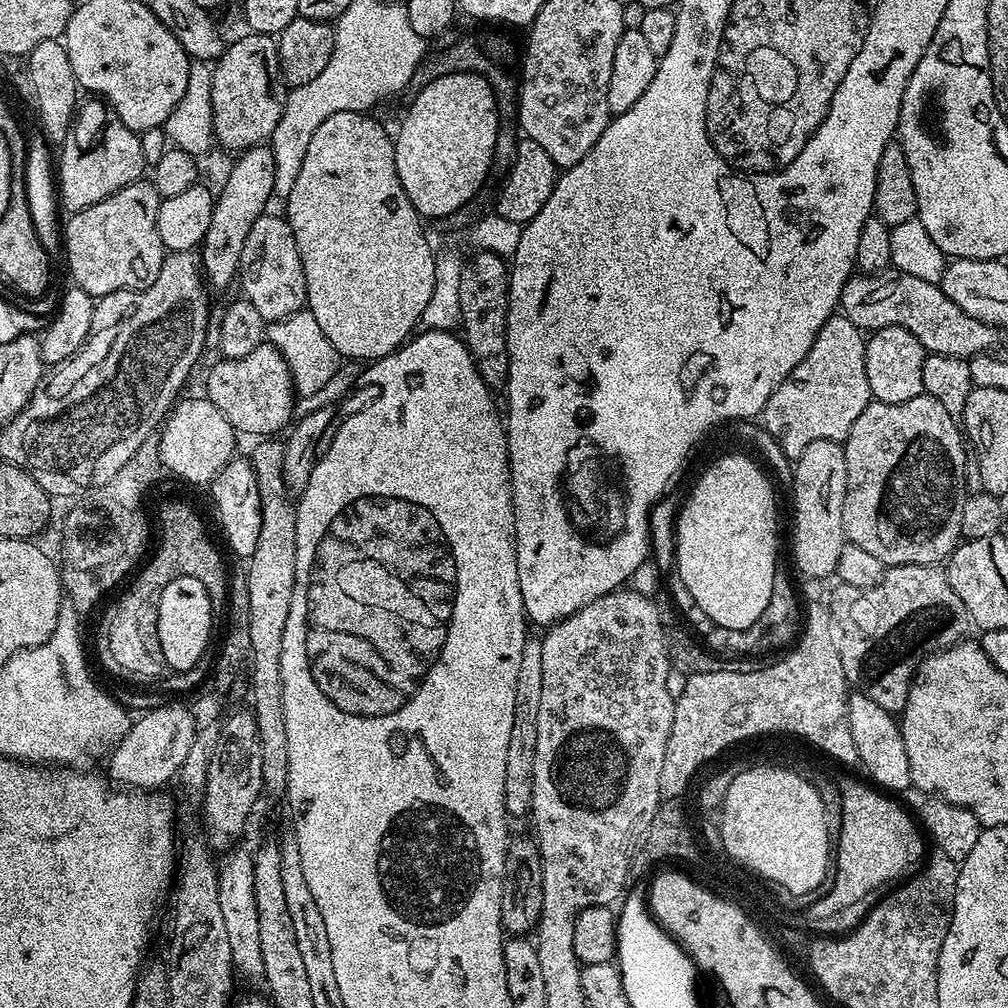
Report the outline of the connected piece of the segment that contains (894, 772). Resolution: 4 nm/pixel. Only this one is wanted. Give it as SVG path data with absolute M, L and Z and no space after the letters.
M852 690L848 693L848 721L854 746L858 746L858 761L868 771L867 779L892 794L909 791L912 788L910 758L906 758L906 742L902 742L897 717L882 710L878 702Z

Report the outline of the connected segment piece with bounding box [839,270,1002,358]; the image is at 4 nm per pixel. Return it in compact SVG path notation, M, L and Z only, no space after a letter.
M895 270L875 274L853 274L846 286L842 286L839 311L861 330L875 330L886 326L902 326L922 342L925 353L937 352L943 356L971 358L988 354L999 342L1001 329L978 318L970 318L966 310L954 306L946 298L939 284L922 282L914 274L902 274Z

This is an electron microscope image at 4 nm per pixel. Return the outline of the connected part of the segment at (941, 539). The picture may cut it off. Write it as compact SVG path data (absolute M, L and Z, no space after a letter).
M927 394L918 398L910 398L910 402L898 402L897 404L872 400L866 406L866 410L862 410L862 414L858 414L854 426L850 426L850 434L842 443L846 454L846 498L842 502L842 526L847 543L862 546L862 550L874 554L874 558L878 558L878 562L882 562L885 566L893 564L939 565L941 562L947 561L957 544L961 543L962 540L960 534L962 530L962 506L966 499L964 490L964 473L966 471L964 444L966 448L966 440L962 435L962 428L957 417L951 416L942 406L942 402L938 402L938 398Z

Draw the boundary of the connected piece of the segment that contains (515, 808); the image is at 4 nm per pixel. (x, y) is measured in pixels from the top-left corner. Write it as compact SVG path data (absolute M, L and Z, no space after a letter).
M529 638L522 646L522 663L518 665L518 682L514 690L514 727L510 729L510 746L506 753L506 778L504 779L504 805L509 817L527 817L532 811L534 790L534 754L538 750L538 705L542 702L542 646L540 640Z

